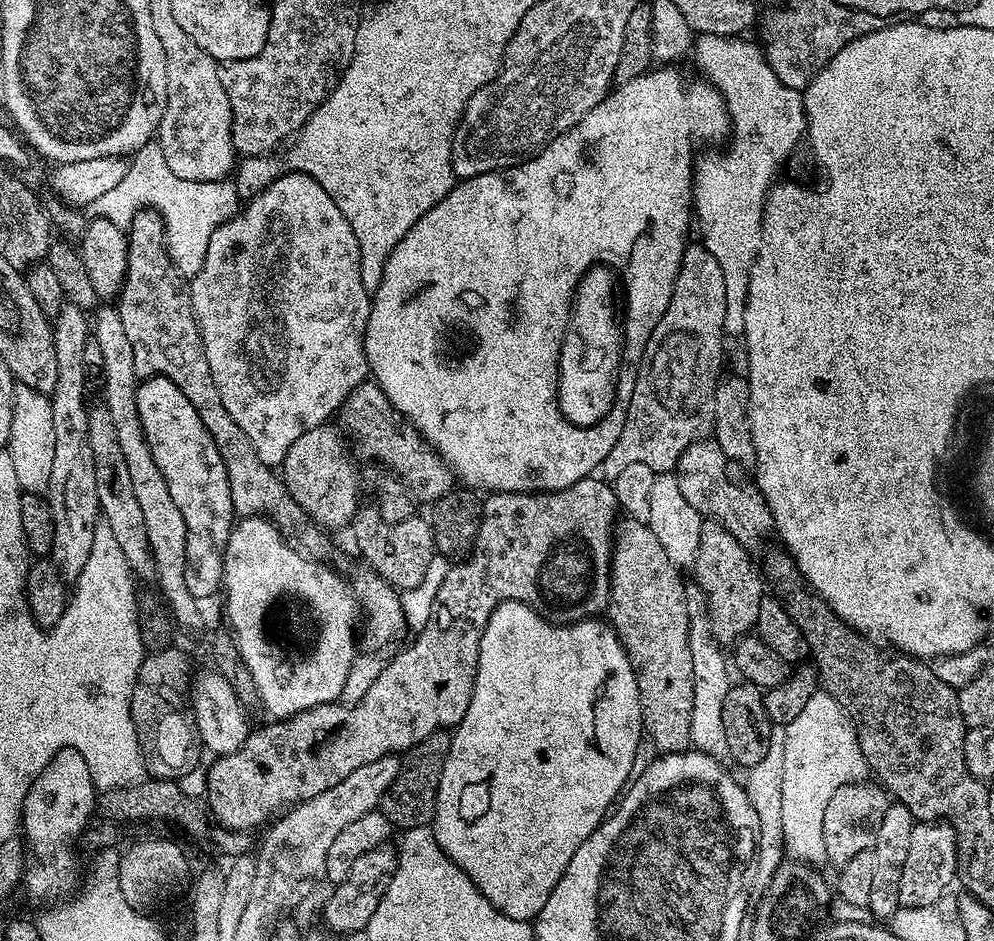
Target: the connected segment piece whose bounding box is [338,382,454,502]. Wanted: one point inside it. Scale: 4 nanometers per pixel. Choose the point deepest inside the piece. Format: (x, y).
(382, 435)

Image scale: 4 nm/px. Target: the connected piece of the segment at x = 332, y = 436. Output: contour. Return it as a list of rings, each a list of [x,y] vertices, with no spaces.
[[[332,422],[314,426],[314,430],[302,434],[302,438],[298,438],[298,442],[294,442],[290,450],[286,450],[282,465],[282,479],[286,490],[292,495],[294,502],[304,507],[312,523],[319,524],[329,533],[339,533],[347,528],[357,508],[361,507],[361,469],[356,466],[355,459],[357,457],[353,449],[346,443],[345,433]]]

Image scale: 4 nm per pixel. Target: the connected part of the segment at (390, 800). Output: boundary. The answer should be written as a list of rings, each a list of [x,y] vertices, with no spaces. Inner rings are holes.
[[[447,731],[430,734],[409,748],[400,760],[400,769],[394,782],[382,794],[379,811],[396,830],[422,828],[431,825],[436,816],[438,786],[442,782],[442,766],[446,766],[446,754],[450,754],[451,735]]]

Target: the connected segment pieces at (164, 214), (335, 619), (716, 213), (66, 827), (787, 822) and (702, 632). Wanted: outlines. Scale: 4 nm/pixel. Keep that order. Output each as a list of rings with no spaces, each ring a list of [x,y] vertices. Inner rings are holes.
[[[149,142],[132,153],[126,178],[122,178],[118,186],[113,186],[107,194],[102,194],[102,198],[94,201],[90,212],[92,216],[110,218],[114,226],[127,229],[143,208],[151,208],[160,215],[164,223],[168,257],[185,278],[191,278],[198,274],[198,270],[202,270],[206,262],[206,250],[210,246],[214,230],[218,230],[222,222],[236,215],[241,204],[242,198],[231,179],[194,182],[178,178],[178,174],[170,170],[166,154],[162,154],[162,146],[158,142]]]
[[[245,516],[232,525],[224,551],[222,604],[236,648],[254,678],[262,708],[272,715],[269,717],[287,718],[314,706],[335,704],[348,684],[356,660],[356,644],[358,648],[358,601],[349,581],[347,584],[324,564],[327,563],[309,558],[293,547],[263,516]]]
[[[697,35],[694,40],[694,57],[696,56],[696,64],[701,68],[703,75],[708,83],[713,84],[719,90],[722,98],[728,107],[728,119],[730,121],[730,139],[727,141],[728,153],[725,156],[708,156],[705,160],[697,159],[694,164],[694,179],[692,182],[692,199],[694,201],[694,220],[700,224],[700,236],[704,248],[710,250],[710,254],[714,254],[718,266],[722,269],[722,279],[726,286],[726,318],[724,319],[724,335],[725,337],[736,338],[743,337],[744,327],[746,326],[746,298],[748,297],[748,287],[750,286],[750,274],[753,266],[756,265],[756,258],[760,254],[760,249],[764,247],[764,203],[768,197],[768,189],[772,187],[776,176],[780,172],[780,167],[783,166],[784,160],[788,160],[792,156],[792,151],[795,150],[806,136],[808,123],[804,117],[804,98],[799,88],[791,88],[786,86],[786,82],[782,82],[778,78],[778,74],[774,74],[774,70],[770,70],[767,58],[764,57],[763,47],[759,43],[751,44],[748,38],[739,36],[701,36]]]
[[[73,748],[58,750],[58,754],[50,758],[46,770],[34,778],[34,786],[30,786],[26,794],[22,813],[22,836],[24,832],[26,841],[22,888],[28,891],[30,899],[52,902],[57,898],[71,897],[77,891],[82,880],[82,868],[80,872],[75,844],[88,831],[93,823],[92,815],[95,817],[97,812],[98,790],[82,754]]]
[[[817,690],[806,707],[798,713],[798,718],[790,722],[786,732],[786,759],[783,763],[782,783],[782,832],[785,834],[785,849],[791,859],[801,864],[813,866],[823,865],[827,861],[826,842],[822,842],[822,818],[826,815],[826,806],[834,790],[842,790],[842,786],[863,781],[869,775],[868,763],[858,746],[856,731],[851,718],[846,714],[834,698],[823,690]]]
[[[695,582],[687,583],[684,593],[687,600],[687,617],[690,618],[690,656],[693,663],[691,676],[694,682],[691,745],[697,751],[704,752],[722,762],[730,758],[728,735],[722,723],[723,699],[726,698],[732,685],[730,664],[723,647],[716,643],[713,632],[710,630],[707,594]]]

